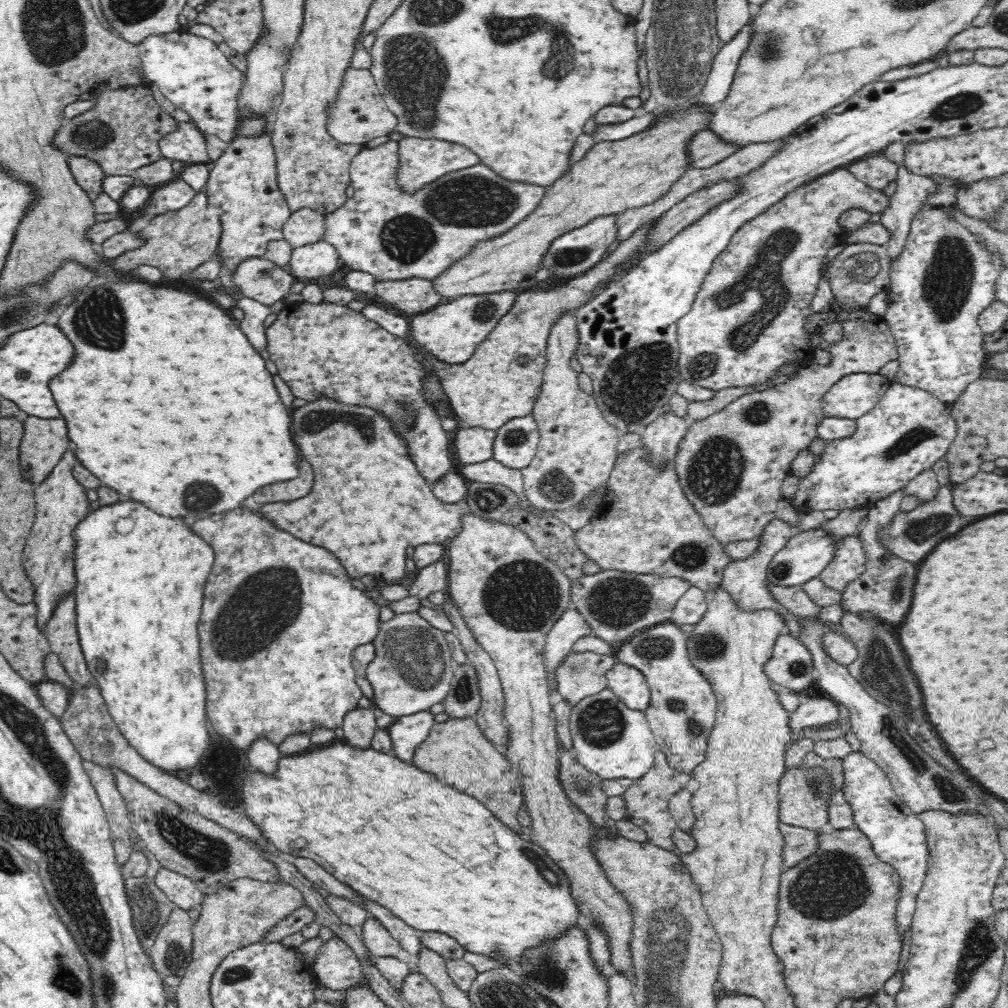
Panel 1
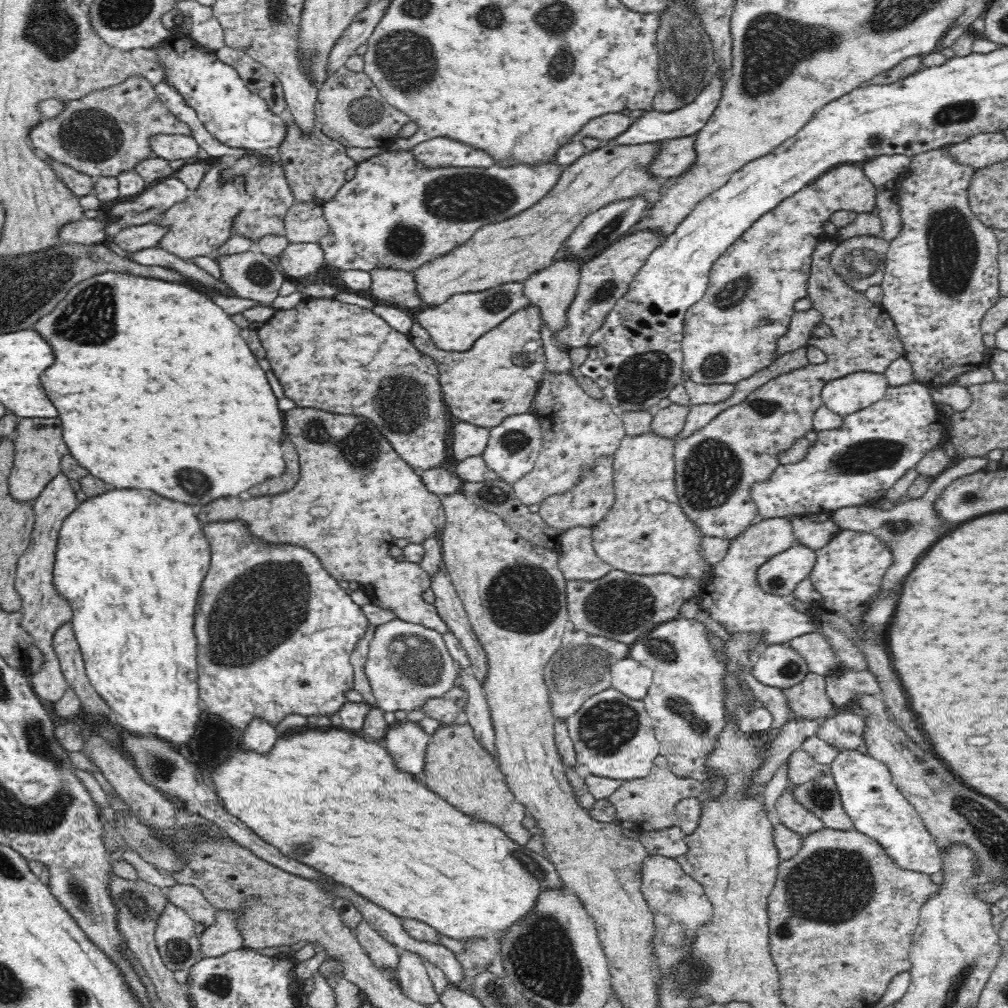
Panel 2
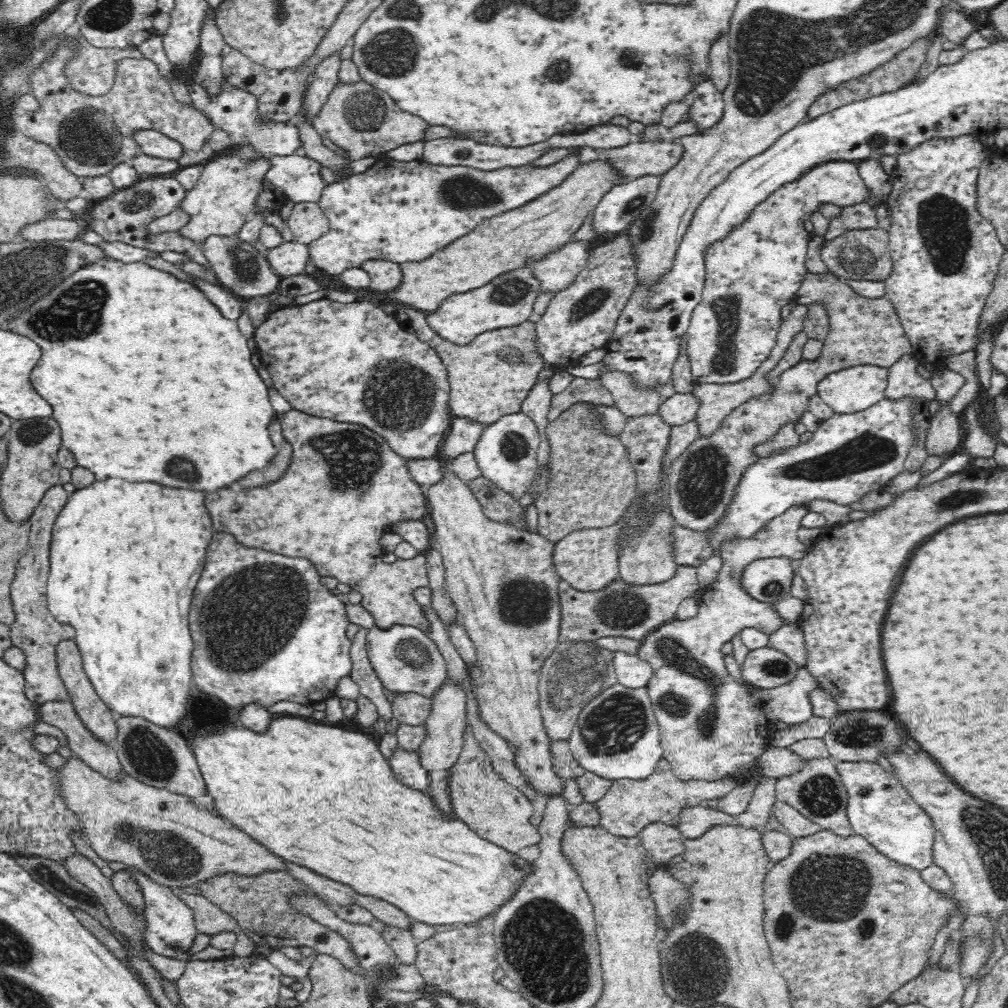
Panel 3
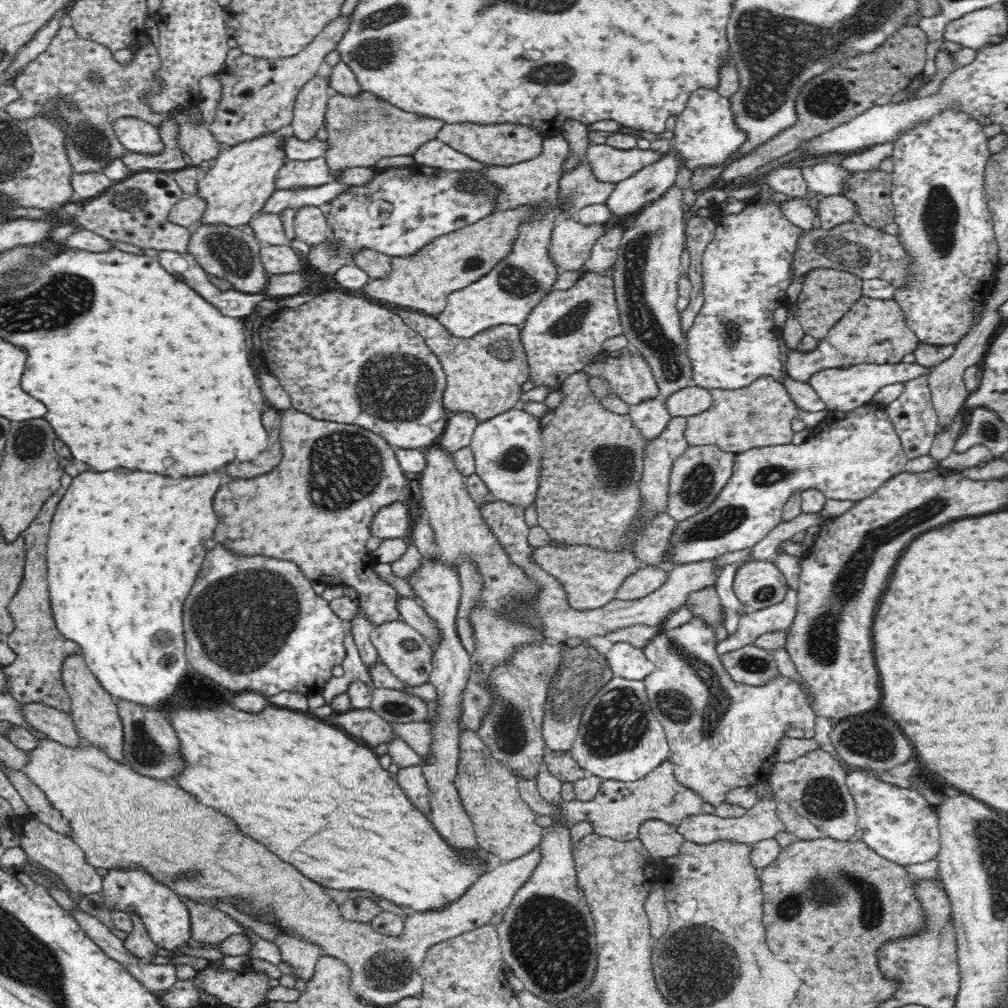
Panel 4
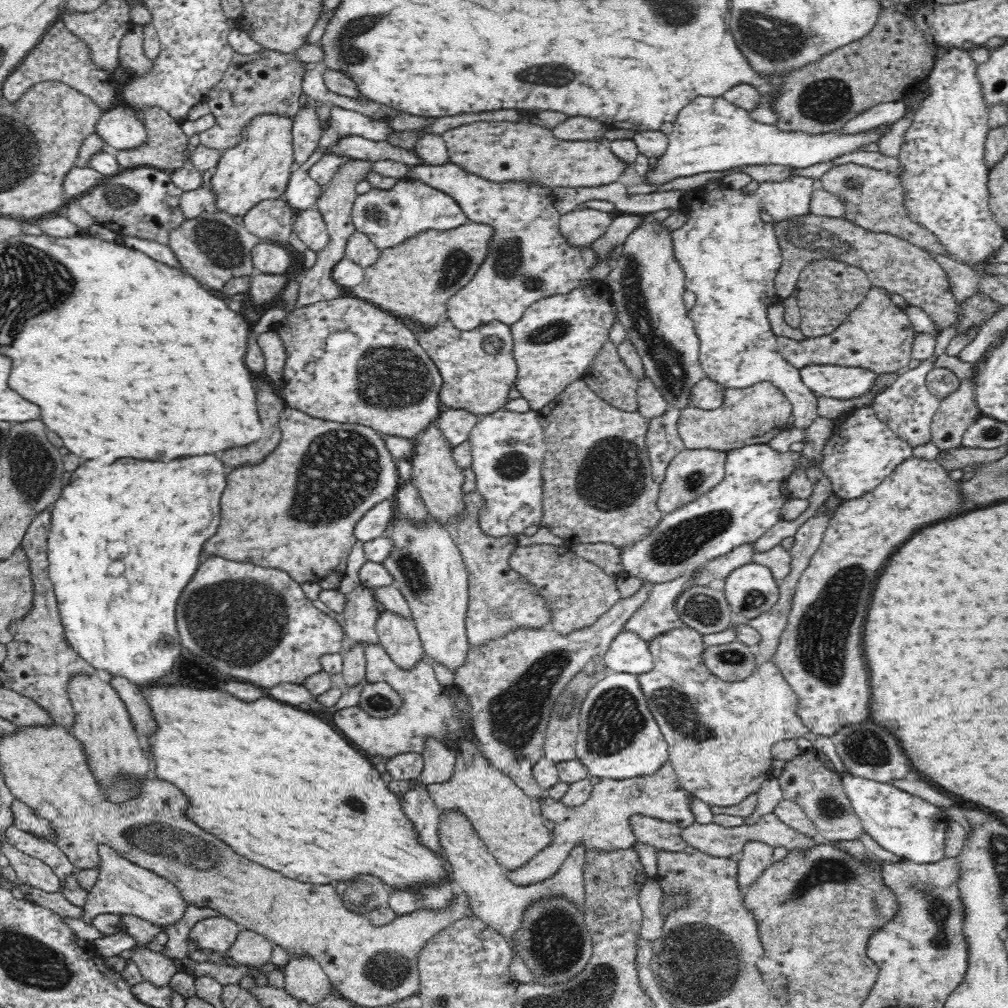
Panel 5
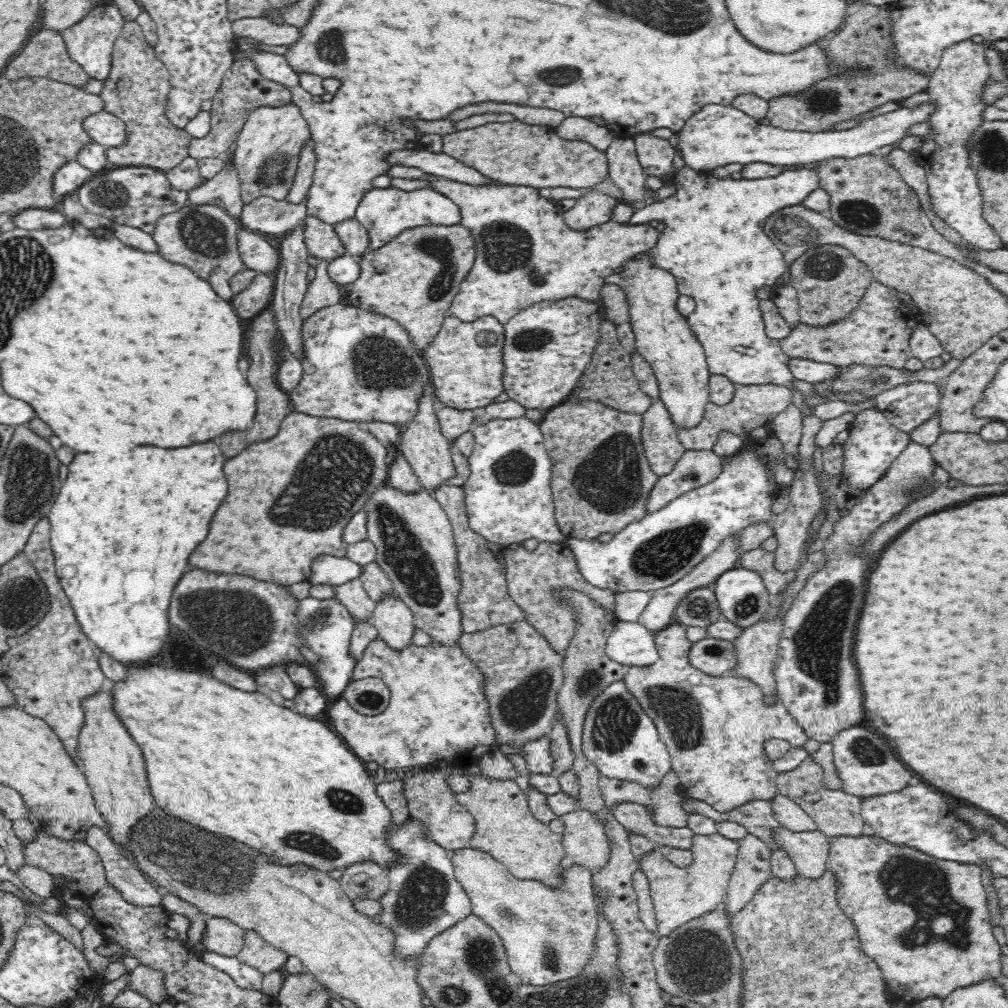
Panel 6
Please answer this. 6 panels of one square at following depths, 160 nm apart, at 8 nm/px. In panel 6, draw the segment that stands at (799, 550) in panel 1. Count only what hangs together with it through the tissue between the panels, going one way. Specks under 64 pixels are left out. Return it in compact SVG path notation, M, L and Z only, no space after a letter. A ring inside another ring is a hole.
M736 566L734 569L724 572L715 580L714 594L721 617L740 628L748 628L766 618L771 609L773 596L766 590L760 574Z

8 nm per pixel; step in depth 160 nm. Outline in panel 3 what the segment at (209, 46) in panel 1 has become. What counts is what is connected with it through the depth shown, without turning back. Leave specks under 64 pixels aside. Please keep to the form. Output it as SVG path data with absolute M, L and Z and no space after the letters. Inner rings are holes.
M194 80L188 82L187 88L193 105L199 108L216 127L226 132L233 143L233 147L238 148L242 146L244 140L248 138L252 148L264 155L285 157L293 154L302 154L300 129L297 127L296 122L288 121L281 123L276 121L262 121L262 119L258 117L258 103L256 103L256 97L254 97L252 93L236 87L230 87L225 80L223 91L211 99L208 97L208 93L204 91L204 87Z

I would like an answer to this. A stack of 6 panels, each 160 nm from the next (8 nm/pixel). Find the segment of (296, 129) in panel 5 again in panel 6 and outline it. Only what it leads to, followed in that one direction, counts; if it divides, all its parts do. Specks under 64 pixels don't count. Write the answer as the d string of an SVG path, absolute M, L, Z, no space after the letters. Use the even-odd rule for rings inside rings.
M310 141L303 146L302 152L300 153L292 188L285 198L288 203L300 204L301 202L305 202L313 181L315 168L316 154L313 151L313 143Z

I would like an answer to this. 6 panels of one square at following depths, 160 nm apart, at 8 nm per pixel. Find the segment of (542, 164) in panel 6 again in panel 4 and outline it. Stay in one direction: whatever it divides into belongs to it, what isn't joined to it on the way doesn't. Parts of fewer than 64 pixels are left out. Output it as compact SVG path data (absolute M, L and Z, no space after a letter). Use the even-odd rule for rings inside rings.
M476 122L445 123L438 132L437 140L450 145L458 152L462 152L468 157L486 163L486 166L502 166L518 164L527 160L532 160L540 156L544 139L543 134L533 126L524 124L477 124ZM591 144L582 154L580 162L576 164L590 165L592 175L600 182L617 183L626 180L644 166L656 162L661 158L658 152L652 150L618 150L608 144Z

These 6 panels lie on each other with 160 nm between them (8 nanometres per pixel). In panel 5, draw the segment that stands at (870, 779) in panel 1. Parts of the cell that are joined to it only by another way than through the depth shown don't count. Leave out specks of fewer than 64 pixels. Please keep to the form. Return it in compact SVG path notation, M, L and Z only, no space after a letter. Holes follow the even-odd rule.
M842 772L841 783L850 799L853 809L860 817L863 829L868 832L884 850L901 859L912 862L935 863L946 856L946 828L950 820L934 804L918 798L891 784L863 779Z

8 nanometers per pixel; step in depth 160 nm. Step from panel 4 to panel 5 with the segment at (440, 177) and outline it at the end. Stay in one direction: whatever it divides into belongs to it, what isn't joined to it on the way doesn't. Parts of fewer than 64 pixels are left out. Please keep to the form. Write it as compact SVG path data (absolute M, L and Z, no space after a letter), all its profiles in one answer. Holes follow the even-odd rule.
M400 179L391 189L372 189L357 195L351 217L358 232L363 232L380 251L396 246L424 230L450 230L467 223L464 211L446 193L418 180Z

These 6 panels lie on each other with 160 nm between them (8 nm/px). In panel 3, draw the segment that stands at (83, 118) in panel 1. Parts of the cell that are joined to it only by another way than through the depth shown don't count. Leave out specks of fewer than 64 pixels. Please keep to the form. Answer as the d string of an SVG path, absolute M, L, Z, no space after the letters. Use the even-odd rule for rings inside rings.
M62 36L50 57L31 71L28 86L30 86L30 94L38 100L36 110L23 111L12 108L8 112L8 119L12 126L26 137L52 147L70 172L79 178L102 176L107 175L117 164L129 162L133 153L138 152L138 146L133 140L135 130L156 130L168 139L176 140L182 148L191 150L195 154L209 143L216 128L215 124L192 102L186 104L176 100L170 84L161 75L158 66L146 57L128 57L120 60L117 63L115 82L102 96L92 96L74 90L66 77L66 68L77 55L77 44L78 36Z

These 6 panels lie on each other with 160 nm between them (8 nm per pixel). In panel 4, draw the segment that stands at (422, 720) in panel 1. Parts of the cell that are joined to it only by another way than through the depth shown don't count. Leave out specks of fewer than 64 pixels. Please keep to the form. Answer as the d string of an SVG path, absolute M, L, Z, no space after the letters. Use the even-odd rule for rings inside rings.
M411 766L408 768L399 768L397 783L404 795L412 801L414 809L424 812L429 816L430 799L429 799L429 786L427 780L423 776L422 766Z

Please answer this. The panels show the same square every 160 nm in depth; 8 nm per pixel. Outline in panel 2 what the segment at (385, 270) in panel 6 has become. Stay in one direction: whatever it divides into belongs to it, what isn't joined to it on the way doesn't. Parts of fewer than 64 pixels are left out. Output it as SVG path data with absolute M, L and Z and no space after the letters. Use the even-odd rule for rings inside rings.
M658 143L636 144L632 146L616 147L604 145L598 150L587 151L578 160L571 165L563 168L560 176L553 185L552 190L540 200L534 203L528 210L506 218L502 222L494 222L486 224L472 235L470 240L454 250L432 260L426 264L422 264L420 268L412 270L410 274L416 283L416 293L422 299L422 303L429 307L437 307L444 304L451 296L455 294L464 294L467 292L482 292L484 289L494 288L498 284L506 284L506 282L524 282L533 272L542 270L554 262L554 256L561 253L568 237L580 226L580 223L586 216L596 212L598 208L614 202L614 200L622 200L622 198L632 198L638 194L656 193L660 186L656 180L652 179L652 175L646 171L646 166L650 164L650 160L654 158L654 154L661 148Z

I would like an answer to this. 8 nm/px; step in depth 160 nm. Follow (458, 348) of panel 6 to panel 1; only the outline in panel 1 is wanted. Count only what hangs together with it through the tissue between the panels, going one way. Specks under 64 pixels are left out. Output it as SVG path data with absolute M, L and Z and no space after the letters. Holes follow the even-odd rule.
M650 223L636 229L623 240L613 253L607 254L598 264L582 275L570 278L566 286L547 291L523 290L518 292L516 302L492 332L484 339L474 354L460 364L441 362L433 354L426 356L427 368L434 372L454 416L466 427L480 427L496 431L508 420L531 414L543 382L543 370L547 363L547 338L558 314L577 309L593 298L592 292L603 281L616 277L616 264L626 262L638 252L646 240Z

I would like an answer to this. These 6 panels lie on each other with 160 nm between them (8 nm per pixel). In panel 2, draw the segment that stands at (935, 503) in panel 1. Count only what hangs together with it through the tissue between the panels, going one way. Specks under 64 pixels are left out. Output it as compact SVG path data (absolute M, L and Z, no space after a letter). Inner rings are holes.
M994 448L988 452L987 457L970 457L960 460L958 463L952 464L946 470L941 471L938 476L933 477L933 480L928 488L928 491L918 499L908 499L902 505L896 507L885 507L881 510L874 510L868 504L863 506L850 506L839 508L831 511L832 516L830 520L843 530L855 530L856 532L869 532L875 534L878 538L884 540L884 543L890 547L892 555L894 555L893 564L888 567L880 588L880 598L871 602L868 614L864 616L864 621L868 625L882 630L882 626L892 618L894 610L896 610L896 600L894 600L894 588L902 582L902 578L914 568L916 560L942 536L940 530L944 530L941 518L934 509L934 503L944 492L948 485L954 480L962 476L968 476L973 472L986 470L986 462L988 458L999 461L1002 458L1002 451L1000 448Z

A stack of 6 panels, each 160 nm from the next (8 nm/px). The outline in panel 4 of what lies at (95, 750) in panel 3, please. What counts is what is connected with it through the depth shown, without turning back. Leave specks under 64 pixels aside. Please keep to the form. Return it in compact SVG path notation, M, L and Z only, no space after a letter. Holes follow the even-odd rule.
M20 703L20 714L30 728L45 734L48 739L64 746L76 746L82 741L74 729L74 721L68 713L58 711L44 703Z

